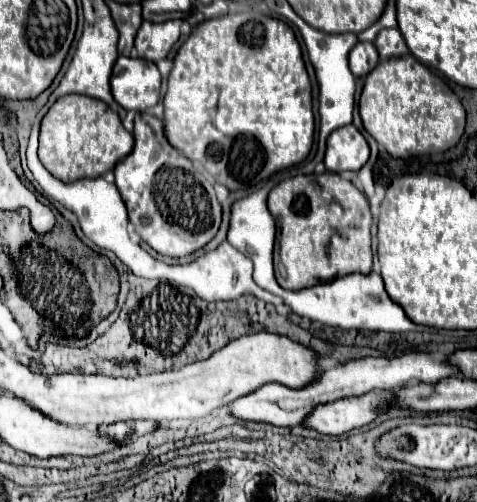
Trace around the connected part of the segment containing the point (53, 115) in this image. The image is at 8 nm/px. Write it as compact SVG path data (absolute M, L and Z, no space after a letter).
M69 94L60 97L40 123L38 157L42 165L60 181L76 181L84 177L100 177L124 159L134 145L134 137L122 127L118 113L104 101L86 95Z

